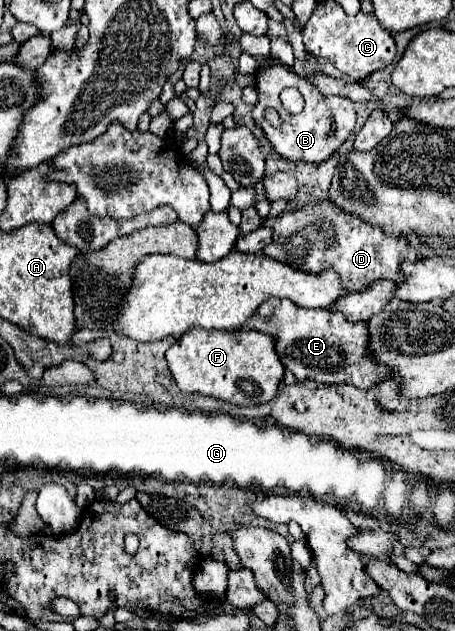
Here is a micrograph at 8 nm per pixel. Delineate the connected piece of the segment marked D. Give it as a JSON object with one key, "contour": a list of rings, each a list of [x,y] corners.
{"contour":[[[311,199],[305,207],[287,211],[275,219],[267,219],[263,221],[263,225],[273,227],[275,231],[273,243],[263,249],[263,255],[311,273],[335,269],[341,275],[345,289],[349,291],[367,289],[373,281],[379,279],[401,281],[401,263],[405,261],[405,249],[407,261],[417,259],[417,253],[413,247],[409,247],[407,239],[387,237],[379,227],[369,225],[359,217],[345,215],[343,209],[335,207],[327,199]]]}

